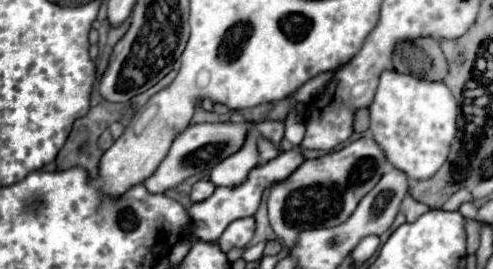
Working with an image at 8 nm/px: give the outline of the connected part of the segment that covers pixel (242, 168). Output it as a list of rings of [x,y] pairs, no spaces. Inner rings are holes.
[[[256,132],[248,134],[242,150],[220,162],[212,168],[208,180],[214,186],[238,186],[246,180],[248,172],[258,166],[258,150],[256,150]]]

